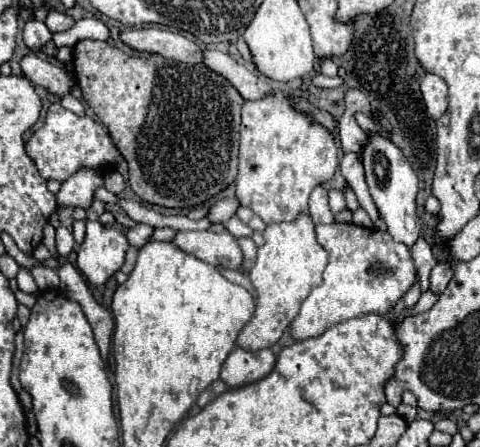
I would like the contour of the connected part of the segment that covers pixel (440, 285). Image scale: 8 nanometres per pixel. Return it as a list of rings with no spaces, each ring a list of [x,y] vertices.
[[[437,264],[429,276],[429,282],[431,282],[429,290],[435,294],[441,294],[447,288],[451,278],[453,278],[453,268],[449,264]]]

